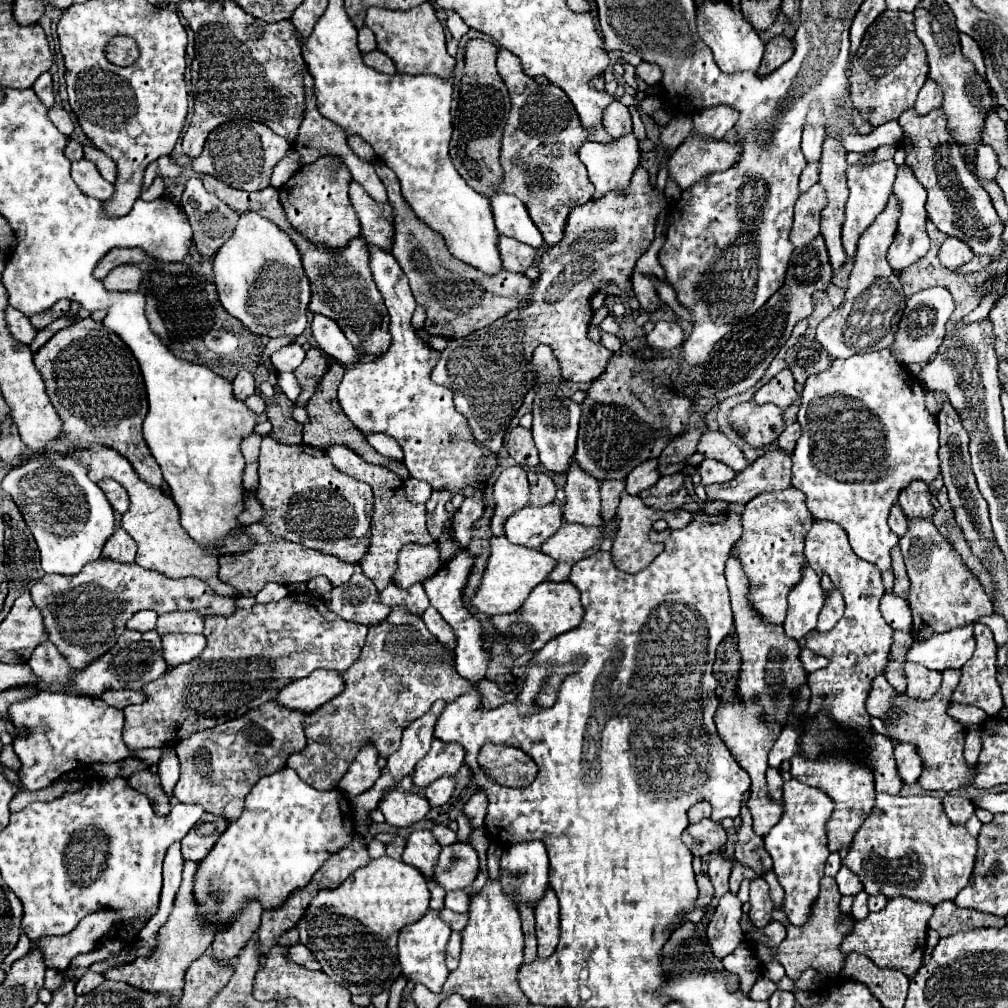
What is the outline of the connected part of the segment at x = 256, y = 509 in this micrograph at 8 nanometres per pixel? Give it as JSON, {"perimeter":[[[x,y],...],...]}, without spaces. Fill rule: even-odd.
{"perimeter":[[[250,494],[250,498],[246,496],[244,504],[246,504],[246,512],[242,512],[242,516],[240,516],[242,524],[250,526],[250,524],[256,524],[256,522],[260,522],[264,518],[264,508],[262,508],[260,500],[256,498],[256,494]]]}

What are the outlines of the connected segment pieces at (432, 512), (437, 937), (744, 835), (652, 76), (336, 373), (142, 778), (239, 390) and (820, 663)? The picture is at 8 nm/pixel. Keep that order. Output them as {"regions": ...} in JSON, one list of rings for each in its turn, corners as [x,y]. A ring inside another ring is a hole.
{"regions":[[[[432,492],[432,498],[426,504],[426,526],[434,540],[440,538],[440,534],[444,532],[444,526],[450,520],[450,514],[444,508],[448,500],[452,500],[450,492]]],[[[430,910],[418,922],[410,924],[408,928],[404,928],[400,932],[400,938],[398,938],[400,966],[402,966],[402,972],[406,974],[406,978],[410,982],[424,984],[430,992],[442,992],[442,986],[448,978],[444,952],[446,952],[446,944],[448,944],[451,933],[450,926],[440,918],[438,910]]],[[[744,806],[742,812],[742,826],[738,832],[738,842],[734,850],[736,862],[740,862],[746,868],[752,868],[758,876],[772,870],[772,858],[768,856],[764,848],[764,840],[752,830],[752,818],[748,816],[748,808]]],[[[642,62],[642,64],[636,68],[636,76],[642,78],[648,86],[656,86],[656,84],[660,84],[660,80],[662,80],[662,70],[660,70],[656,64]]],[[[332,364],[330,370],[328,370],[328,374],[324,374],[324,380],[320,382],[320,388],[316,390],[316,394],[314,394],[312,400],[308,402],[306,410],[308,410],[308,414],[310,414],[310,422],[304,426],[304,444],[308,444],[308,446],[318,446],[318,448],[328,448],[328,444],[344,444],[344,446],[352,448],[358,456],[362,456],[366,462],[376,464],[376,466],[384,466],[384,468],[388,468],[390,472],[398,474],[402,480],[408,480],[408,478],[410,478],[410,472],[406,472],[404,464],[402,464],[402,462],[396,462],[396,460],[390,460],[390,458],[386,458],[386,456],[382,456],[382,454],[378,454],[378,452],[366,442],[364,434],[348,420],[348,416],[346,416],[346,414],[342,412],[342,408],[338,406],[338,402],[336,402],[336,390],[338,390],[338,382],[342,380],[344,372],[346,372],[346,368],[344,368],[342,364],[340,364],[340,366],[338,366],[338,364]]],[[[150,770],[136,772],[136,774],[132,774],[132,776],[128,778],[128,784],[150,798],[150,802],[152,802],[152,806],[154,806],[154,812],[156,812],[158,816],[170,814],[172,804],[170,804],[170,800],[166,798],[166,794],[164,794],[164,790],[162,790],[162,786],[160,786],[160,778],[158,778],[154,772],[150,772]]],[[[242,370],[236,376],[236,380],[232,382],[232,386],[234,386],[234,398],[236,400],[244,402],[248,396],[254,394],[254,378],[252,378],[252,374],[248,370]]],[[[808,648],[802,650],[802,654],[800,654],[800,662],[802,662],[802,666],[804,666],[804,670],[806,670],[808,674],[810,674],[810,672],[816,672],[816,670],[820,670],[820,668],[824,668],[826,664],[830,664],[828,658],[818,656],[818,654],[814,654],[814,652],[808,650]]]]}

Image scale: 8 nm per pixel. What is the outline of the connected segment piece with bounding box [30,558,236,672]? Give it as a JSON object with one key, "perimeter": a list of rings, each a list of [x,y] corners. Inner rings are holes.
{"perimeter":[[[96,560],[96,564],[86,564],[80,574],[76,576],[60,576],[60,574],[44,574],[42,580],[38,580],[30,588],[34,604],[40,608],[44,616],[44,630],[48,634],[48,640],[64,654],[68,660],[72,672],[78,672],[80,668],[86,668],[88,664],[102,658],[124,634],[126,622],[140,610],[154,610],[158,614],[166,612],[186,612],[192,610],[200,614],[202,618],[208,616],[230,616],[236,612],[236,600],[216,594],[208,584],[196,578],[168,578],[164,574],[156,574],[154,570],[144,570],[138,564],[116,564],[112,560]]]}

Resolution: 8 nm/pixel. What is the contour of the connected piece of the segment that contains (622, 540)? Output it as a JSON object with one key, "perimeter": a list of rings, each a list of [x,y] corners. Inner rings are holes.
{"perimeter":[[[624,492],[616,516],[620,518],[620,528],[618,528],[616,536],[614,536],[614,566],[616,566],[618,570],[636,574],[636,572],[644,570],[648,564],[652,564],[652,560],[664,550],[664,544],[654,544],[654,542],[650,542],[648,534],[650,534],[650,530],[652,530],[654,520],[666,518],[666,514],[664,514],[664,512],[658,512],[658,510],[654,510],[654,508],[650,508],[650,506],[646,506],[638,496],[630,496],[630,494]]]}

